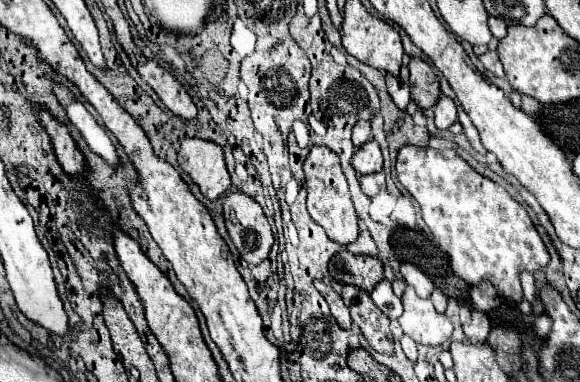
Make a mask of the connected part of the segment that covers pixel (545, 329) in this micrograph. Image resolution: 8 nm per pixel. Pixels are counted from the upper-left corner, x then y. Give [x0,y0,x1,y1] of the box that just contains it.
[530,314,552,338]

